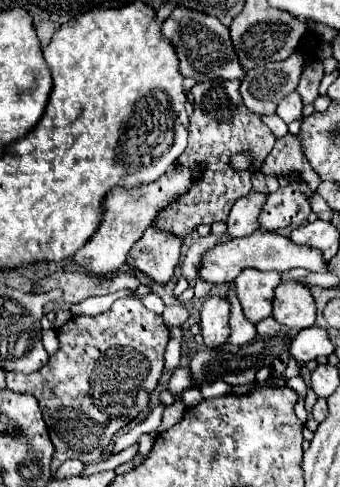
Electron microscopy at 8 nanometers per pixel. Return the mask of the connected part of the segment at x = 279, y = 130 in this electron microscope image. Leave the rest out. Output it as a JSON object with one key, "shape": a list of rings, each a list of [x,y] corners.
{"shape":[[[278,115],[261,116],[261,119],[270,128],[276,138],[282,138],[288,133],[287,124]]]}

